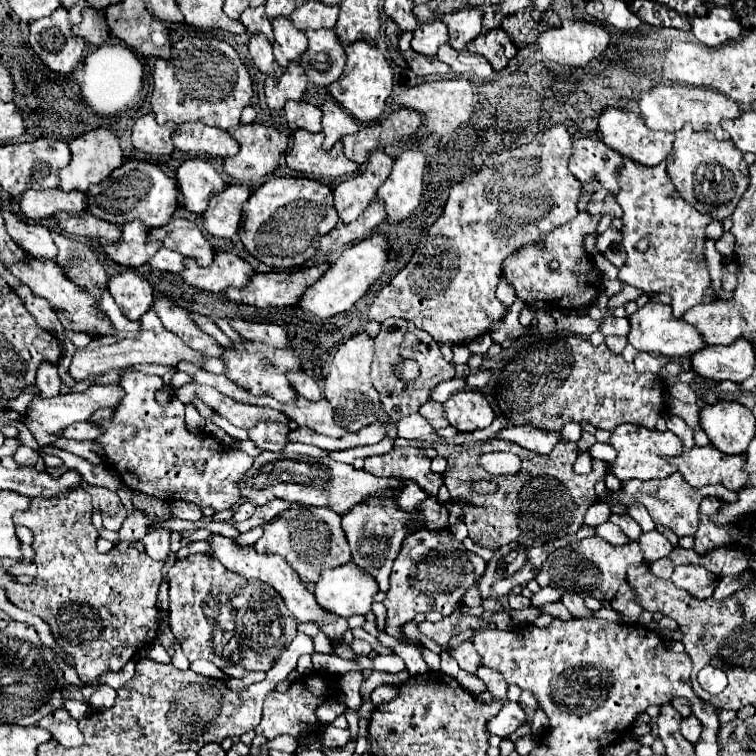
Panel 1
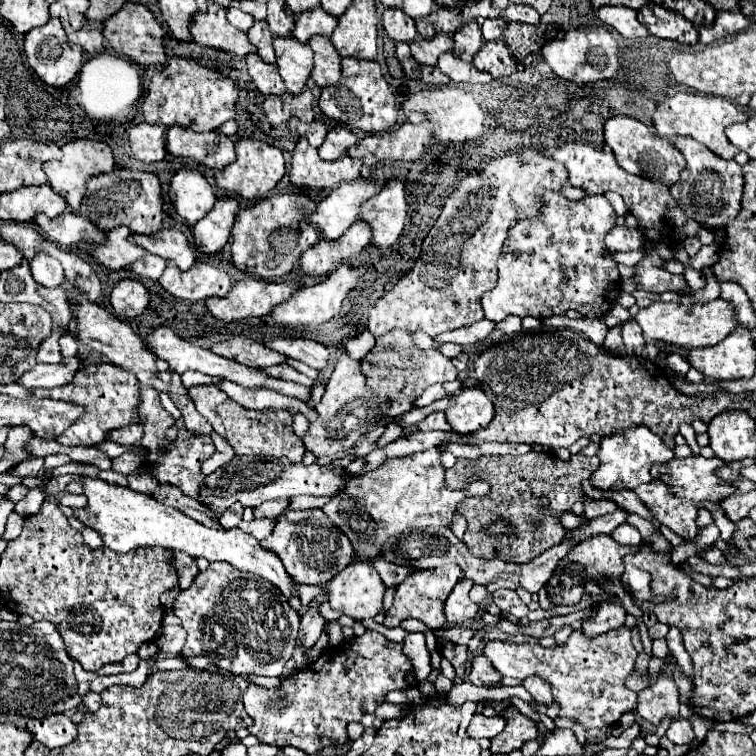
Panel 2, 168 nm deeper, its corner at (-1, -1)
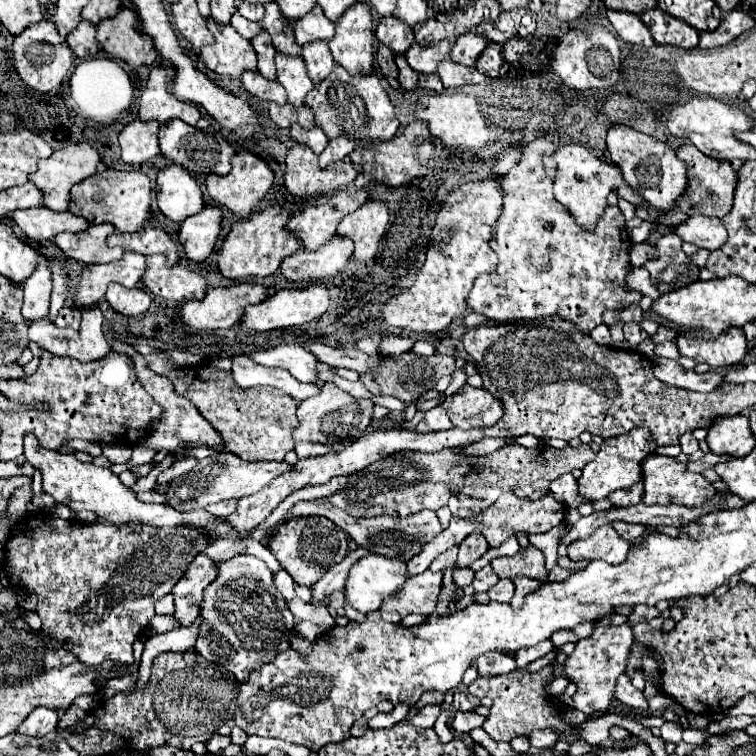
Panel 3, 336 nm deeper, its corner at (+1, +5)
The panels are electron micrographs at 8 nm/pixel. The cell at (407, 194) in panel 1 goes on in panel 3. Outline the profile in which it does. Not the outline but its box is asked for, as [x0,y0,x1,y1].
[337,201,389,261]

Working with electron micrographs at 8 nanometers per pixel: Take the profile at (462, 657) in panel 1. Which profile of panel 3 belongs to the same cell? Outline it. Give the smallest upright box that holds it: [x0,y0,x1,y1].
[467,667,567,741]

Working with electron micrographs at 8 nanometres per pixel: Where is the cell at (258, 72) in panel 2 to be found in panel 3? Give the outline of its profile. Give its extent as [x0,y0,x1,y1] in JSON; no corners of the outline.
[241,71,287,103]

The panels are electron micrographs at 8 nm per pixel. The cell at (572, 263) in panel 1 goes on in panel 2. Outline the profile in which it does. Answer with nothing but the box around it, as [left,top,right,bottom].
[481,191,621,323]

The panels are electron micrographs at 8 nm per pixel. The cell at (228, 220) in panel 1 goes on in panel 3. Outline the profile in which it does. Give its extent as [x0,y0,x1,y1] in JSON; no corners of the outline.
[179,205,223,261]

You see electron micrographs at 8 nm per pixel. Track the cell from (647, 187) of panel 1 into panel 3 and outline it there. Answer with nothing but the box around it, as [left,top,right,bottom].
[553,143,641,227]

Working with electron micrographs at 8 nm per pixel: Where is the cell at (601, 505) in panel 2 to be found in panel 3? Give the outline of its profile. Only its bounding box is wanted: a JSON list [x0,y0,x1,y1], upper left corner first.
[551,473,589,507]

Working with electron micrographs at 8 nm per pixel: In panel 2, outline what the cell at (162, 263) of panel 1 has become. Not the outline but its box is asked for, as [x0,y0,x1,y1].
[129,253,165,281]

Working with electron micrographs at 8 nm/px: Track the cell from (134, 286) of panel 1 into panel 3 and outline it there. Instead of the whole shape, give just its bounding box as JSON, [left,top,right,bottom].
[105,283,151,315]

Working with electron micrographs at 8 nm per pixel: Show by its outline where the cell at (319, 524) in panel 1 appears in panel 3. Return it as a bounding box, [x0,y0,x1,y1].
[269,517,347,587]

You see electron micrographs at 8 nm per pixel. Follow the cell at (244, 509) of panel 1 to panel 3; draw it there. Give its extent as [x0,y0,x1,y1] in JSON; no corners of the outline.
[205,499,237,517]

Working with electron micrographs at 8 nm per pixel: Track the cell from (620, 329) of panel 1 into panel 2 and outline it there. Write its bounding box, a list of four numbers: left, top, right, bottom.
[623,321,645,355]

